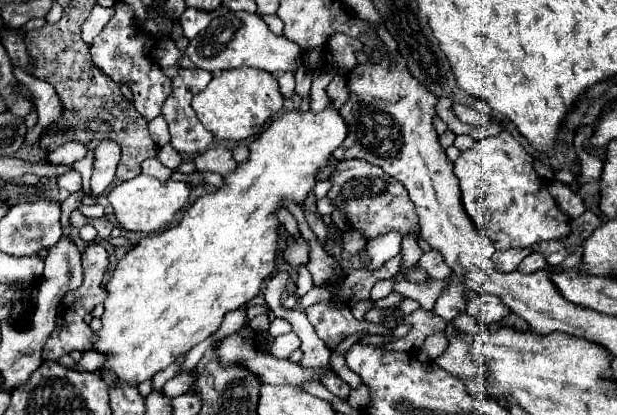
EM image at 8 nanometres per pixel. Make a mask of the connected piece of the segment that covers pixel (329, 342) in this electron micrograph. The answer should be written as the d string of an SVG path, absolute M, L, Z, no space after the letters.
M323 301L311 305L307 309L307 319L315 327L319 339L323 339L329 349L335 349L343 339L355 333L389 335L392 331L382 325L357 321L351 315L351 309L339 301Z

